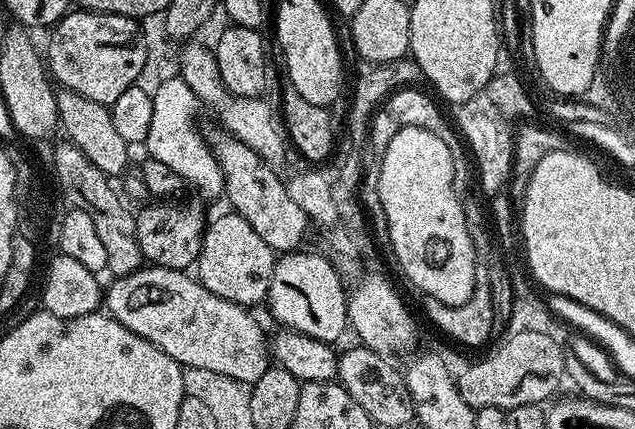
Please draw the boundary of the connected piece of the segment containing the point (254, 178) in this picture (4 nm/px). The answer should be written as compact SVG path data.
M229 133L209 135L208 141L210 148L213 150L216 160L222 169L222 175L226 181L226 189L224 198L231 202L233 213L244 216L244 220L248 220L248 224L252 224L257 234L264 239L264 244L268 244L268 248L272 248L275 252L294 252L299 249L298 246L302 242L302 237L306 234L306 229L311 229L312 223L306 217L305 212L295 204L292 196L288 196L288 188L283 179L278 179L278 174L273 165L263 162L252 148L248 148L239 138L231 136Z

